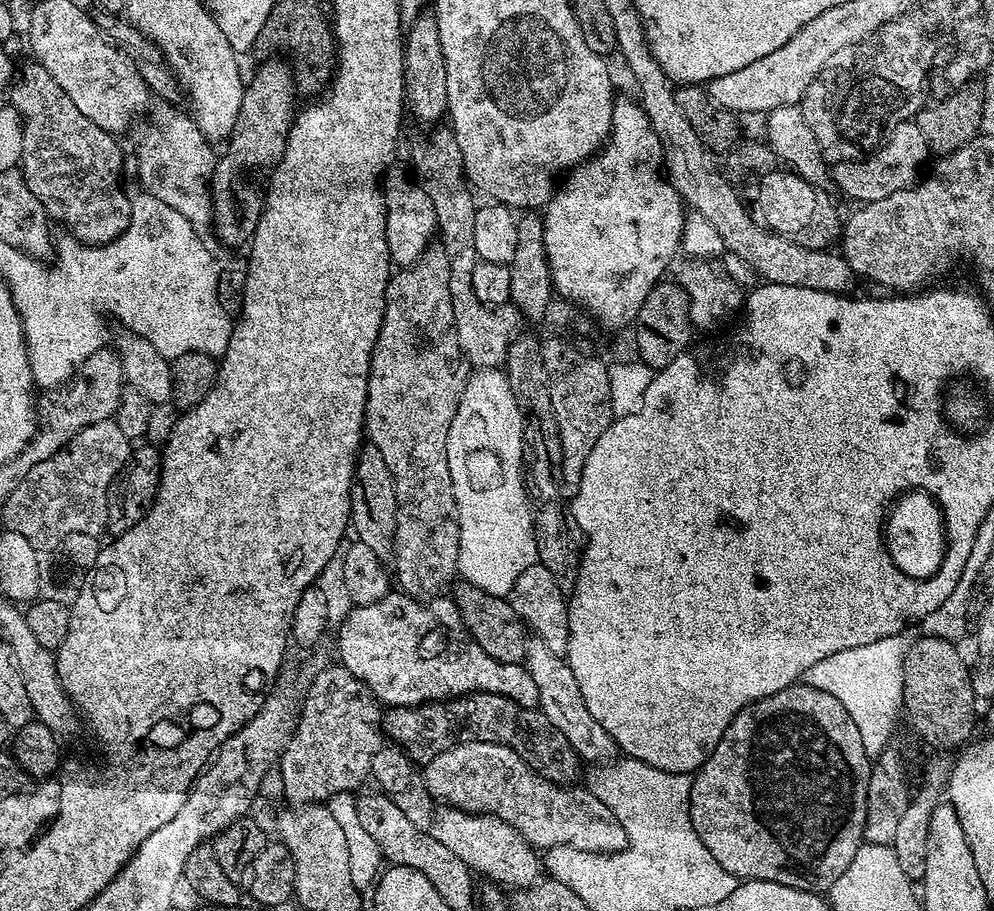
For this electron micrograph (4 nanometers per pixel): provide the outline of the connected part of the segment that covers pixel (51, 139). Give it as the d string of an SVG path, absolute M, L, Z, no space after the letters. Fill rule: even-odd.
M29 62L21 74L19 71L9 94L11 105L18 109L20 116L24 118L22 158L18 166L30 192L42 202L49 219L57 225L62 224L69 235L85 245L100 247L124 233L132 217L132 202L120 180L124 158L116 142L117 137L86 118L74 102L70 101L58 82L55 82L53 75L35 62Z

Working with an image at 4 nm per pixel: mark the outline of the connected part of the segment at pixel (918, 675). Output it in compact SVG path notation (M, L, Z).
M921 635L920 640L912 640L908 645L908 656L904 660L904 702L902 712L908 715L912 728L929 744L932 750L956 748L967 745L973 739L972 727L976 724L978 699L972 689L972 675L960 657L957 645L951 640Z

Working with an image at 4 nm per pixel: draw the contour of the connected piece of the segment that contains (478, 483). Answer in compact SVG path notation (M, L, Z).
M499 367L482 368L469 375L462 390L462 398L458 402L458 410L454 414L454 422L450 422L450 434L446 438L446 458L450 466L452 490L455 494L459 518L460 538L458 562L456 563L459 575L463 583L478 586L478 590L486 590L486 594L507 597L511 593L514 582L518 582L518 577L522 575L522 570L526 570L526 566L537 563L538 557L536 555L536 528L532 525L532 505L528 499L526 487L526 417L520 410L520 404L516 401L516 395L507 375Z

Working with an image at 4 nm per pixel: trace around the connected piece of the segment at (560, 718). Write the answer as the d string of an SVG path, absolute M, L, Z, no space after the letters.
M532 638L526 646L524 664L534 678L534 686L538 686L539 711L550 718L553 726L558 726L558 734L566 734L566 742L574 746L581 761L588 763L589 760L592 766L615 761L618 749L614 738L610 738L610 734L606 734L606 730L598 726L598 718L594 718L594 714L586 710L586 698L582 698L582 690L578 690L578 678L574 678L574 670L570 670L567 659L554 655L543 642Z

